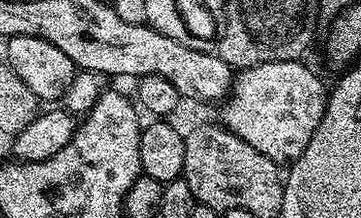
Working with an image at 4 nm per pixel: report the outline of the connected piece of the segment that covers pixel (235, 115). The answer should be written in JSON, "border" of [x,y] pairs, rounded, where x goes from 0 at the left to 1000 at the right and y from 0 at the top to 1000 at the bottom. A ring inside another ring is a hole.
{"border":[[[831,280],[731,284],[665,326],[651,358],[651,408],[632,436],[620,573],[643,615],[659,615],[695,679],[740,711],[770,752],[809,748],[850,665],[842,628],[823,633],[834,596],[834,486],[903,445],[906,394],[878,339],[864,339]]]}

